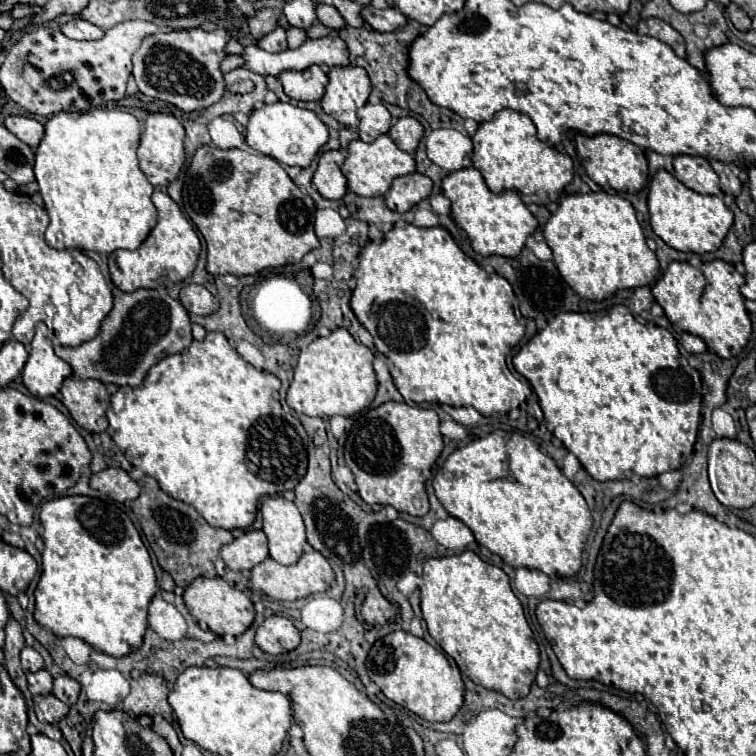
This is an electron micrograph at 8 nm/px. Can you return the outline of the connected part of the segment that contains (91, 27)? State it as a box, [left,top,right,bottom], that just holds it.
[61,18,103,40]

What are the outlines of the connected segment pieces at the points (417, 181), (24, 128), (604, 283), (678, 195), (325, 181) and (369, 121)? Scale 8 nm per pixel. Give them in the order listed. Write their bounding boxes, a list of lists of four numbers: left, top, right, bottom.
[[385,172,431,212],[3,116,43,150],[543,194,659,300],[647,170,733,254],[313,150,347,200],[359,104,391,142]]

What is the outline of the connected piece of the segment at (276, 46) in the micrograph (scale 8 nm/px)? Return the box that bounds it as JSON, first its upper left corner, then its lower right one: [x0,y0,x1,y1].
[255,26,287,52]

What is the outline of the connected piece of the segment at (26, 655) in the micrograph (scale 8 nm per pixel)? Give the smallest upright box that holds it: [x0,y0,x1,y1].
[21,646,43,672]

